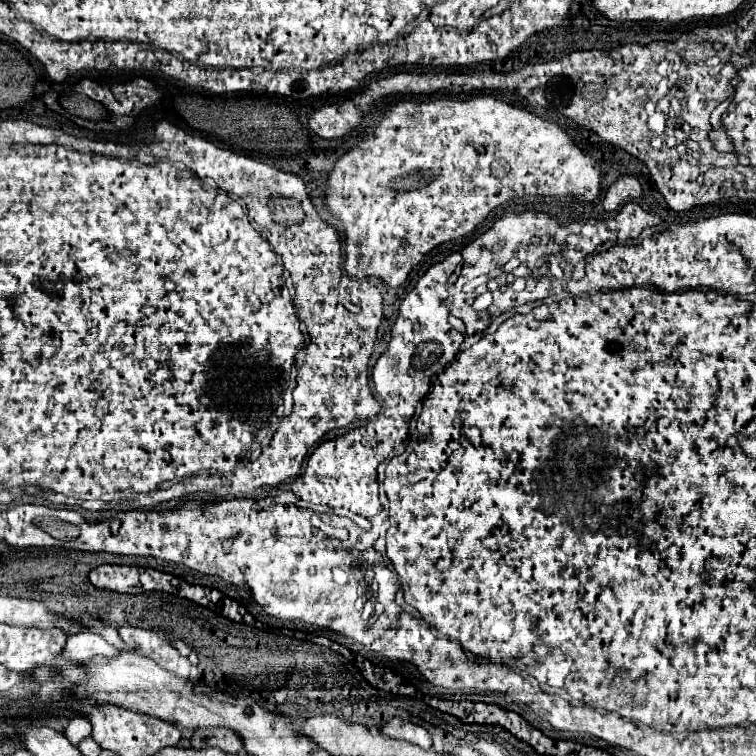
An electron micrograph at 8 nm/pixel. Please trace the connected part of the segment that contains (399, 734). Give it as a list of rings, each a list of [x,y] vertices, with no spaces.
[[[393,717],[387,723],[383,723],[381,733],[389,735],[389,737],[395,737],[395,739],[415,743],[415,745],[419,745],[423,749],[431,749],[431,737],[429,737],[427,729],[421,727],[421,725],[415,725],[411,721],[405,721],[401,717]]]

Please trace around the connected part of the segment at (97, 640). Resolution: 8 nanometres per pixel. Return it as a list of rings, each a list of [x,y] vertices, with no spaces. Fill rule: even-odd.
[[[83,631],[69,637],[65,649],[61,651],[61,657],[67,661],[89,661],[93,655],[115,657],[117,649],[111,643],[107,643],[99,633]]]

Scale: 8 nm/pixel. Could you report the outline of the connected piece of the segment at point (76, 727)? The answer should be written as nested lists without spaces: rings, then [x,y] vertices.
[[[73,717],[63,733],[73,745],[77,745],[83,737],[87,737],[91,733],[91,723],[87,717]]]

